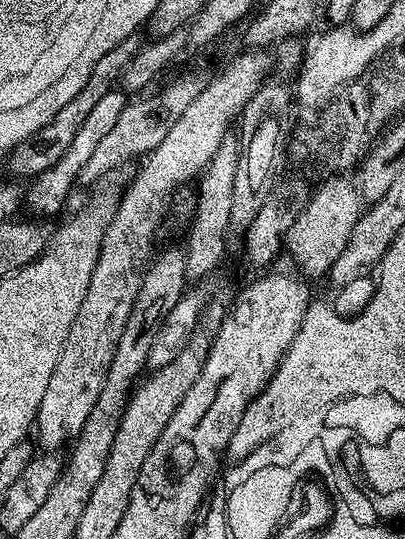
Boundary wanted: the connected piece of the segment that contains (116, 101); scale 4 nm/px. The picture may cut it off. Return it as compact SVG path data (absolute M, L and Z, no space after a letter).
M114 88L107 92L107 96L102 96L97 103L91 107L91 113L83 120L83 125L79 128L79 132L75 132L75 140L71 140L71 148L67 148L67 152L57 163L51 168L47 168L41 174L36 175L28 183L27 189L23 194L23 202L26 207L28 205L34 210L34 215L49 216L45 214L57 214L65 206L65 201L69 198L73 186L78 185L77 177L83 168L83 164L87 164L87 160L91 160L91 156L95 153L95 148L99 145L99 140L103 140L103 136L107 136L107 132L111 132L111 128L115 128L115 124L119 121L119 115L123 113L123 108L127 101L127 94L120 88Z

